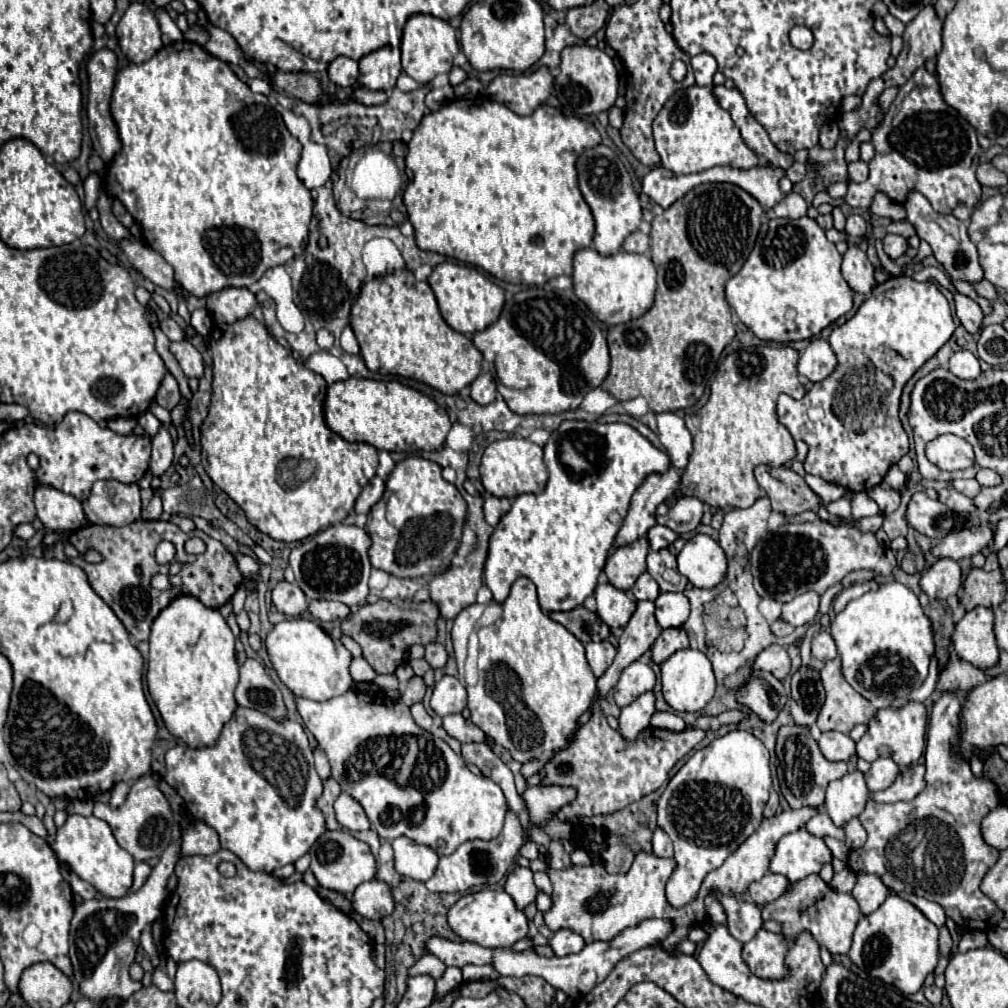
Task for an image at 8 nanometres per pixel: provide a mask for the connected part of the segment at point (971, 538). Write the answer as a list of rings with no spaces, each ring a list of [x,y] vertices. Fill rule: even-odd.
[[[971,527],[971,529],[963,529],[959,533],[951,533],[943,537],[929,551],[937,559],[945,559],[945,557],[967,559],[979,553],[983,547],[991,545],[991,541],[993,541],[993,533],[989,531],[989,527]]]

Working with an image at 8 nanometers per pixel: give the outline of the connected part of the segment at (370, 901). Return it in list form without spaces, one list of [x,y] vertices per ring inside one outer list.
[[[379,879],[361,883],[353,893],[353,907],[359,915],[381,921],[391,915],[391,909],[395,909],[395,903],[391,901],[391,887]]]

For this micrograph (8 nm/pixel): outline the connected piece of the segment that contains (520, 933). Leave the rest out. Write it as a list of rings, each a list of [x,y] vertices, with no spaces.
[[[483,889],[477,893],[463,895],[449,911],[447,911],[449,927],[463,939],[477,943],[481,947],[511,947],[519,939],[527,935],[527,917],[523,911],[519,911],[513,903],[513,899],[505,891],[491,891]]]

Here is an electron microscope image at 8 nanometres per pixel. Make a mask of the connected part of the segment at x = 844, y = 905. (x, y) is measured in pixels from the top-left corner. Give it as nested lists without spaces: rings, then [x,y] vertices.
[[[809,875],[797,883],[791,883],[787,887],[787,891],[783,893],[783,897],[779,897],[777,901],[773,903],[767,903],[763,907],[763,921],[779,921],[781,923],[781,935],[787,937],[789,943],[795,943],[799,939],[801,933],[811,933],[813,939],[819,943],[819,947],[825,947],[831,955],[845,955],[851,947],[851,935],[857,927],[857,921],[861,917],[861,911],[859,911],[859,905],[857,901],[853,899],[853,895],[849,893],[837,893],[835,889],[831,889],[819,875]]]

